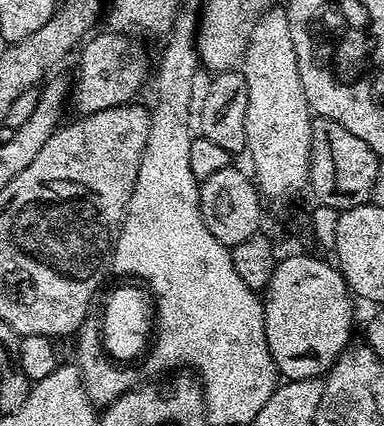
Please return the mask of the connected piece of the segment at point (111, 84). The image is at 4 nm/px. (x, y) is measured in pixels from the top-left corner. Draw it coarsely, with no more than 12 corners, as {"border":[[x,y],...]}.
{"border":[[98,32],[80,46],[78,114],[128,105],[150,80],[138,38]]}

